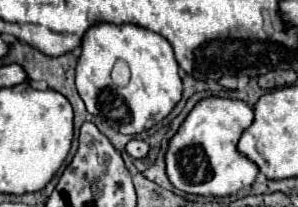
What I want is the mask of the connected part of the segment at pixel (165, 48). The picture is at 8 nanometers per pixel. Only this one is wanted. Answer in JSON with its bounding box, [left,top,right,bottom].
[77,24,183,136]

